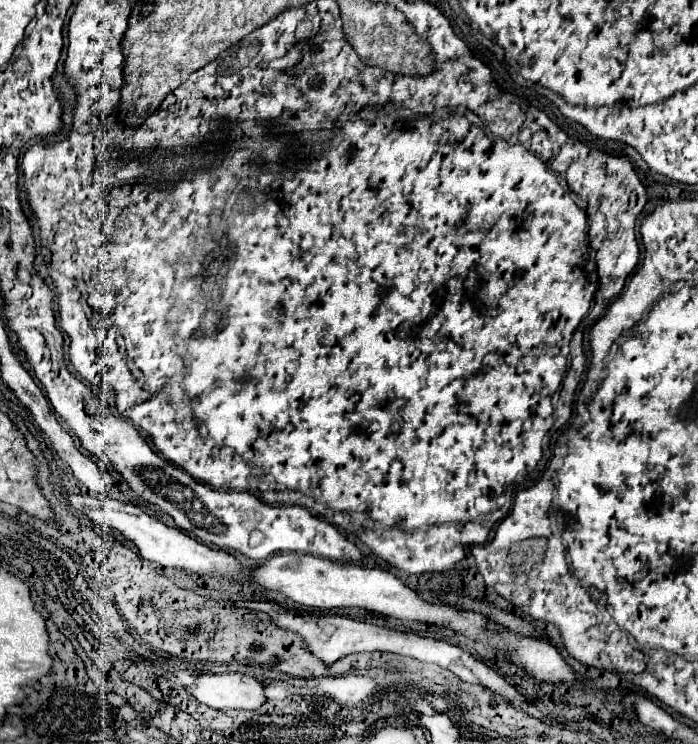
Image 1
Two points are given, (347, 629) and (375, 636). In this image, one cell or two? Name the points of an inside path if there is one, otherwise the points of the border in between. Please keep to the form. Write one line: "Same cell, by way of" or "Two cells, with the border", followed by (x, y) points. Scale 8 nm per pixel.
Same cell, by way of (359, 633)

